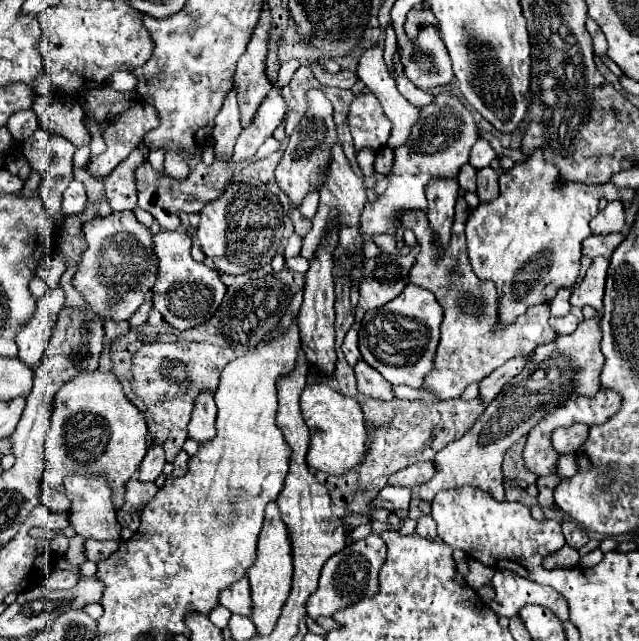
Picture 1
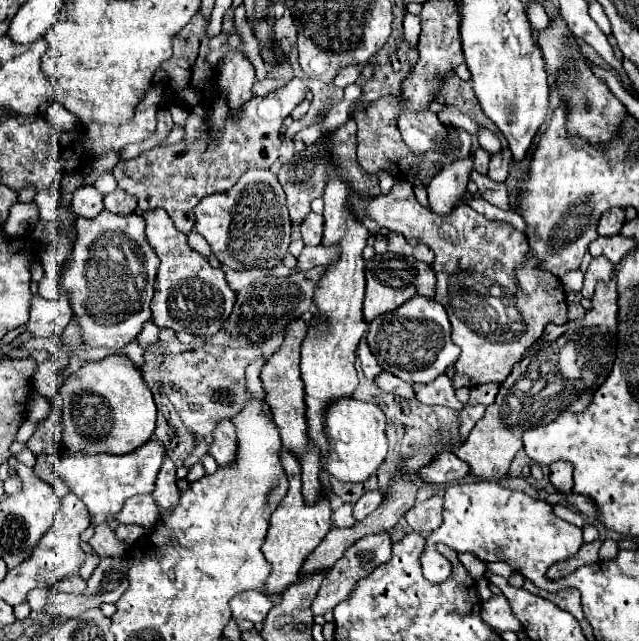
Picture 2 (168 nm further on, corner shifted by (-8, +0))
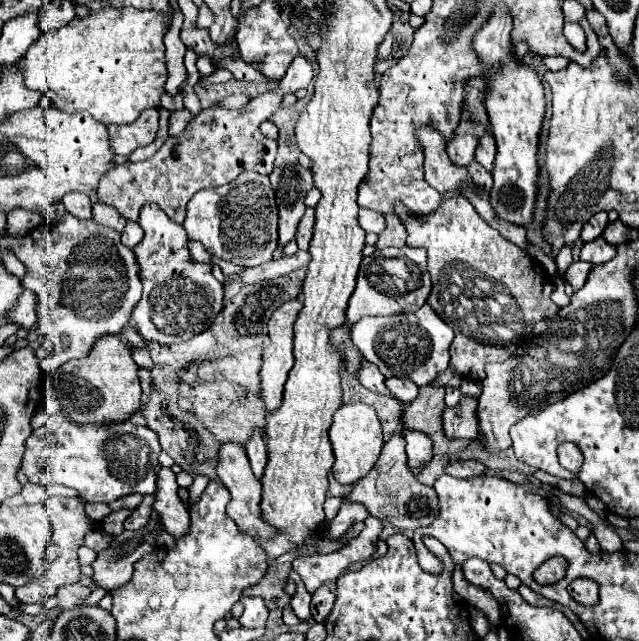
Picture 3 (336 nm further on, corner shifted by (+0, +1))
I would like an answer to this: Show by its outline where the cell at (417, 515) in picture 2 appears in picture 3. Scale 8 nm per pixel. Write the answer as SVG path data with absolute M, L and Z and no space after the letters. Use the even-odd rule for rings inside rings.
M394 431L392 437L384 443L382 453L380 453L380 457L376 461L376 467L370 471L370 475L366 475L366 479L360 479L358 483L354 483L352 485L352 491L344 497L344 501L348 501L348 503L362 503L372 517L378 517L382 521L388 521L388 523L392 523L394 527L398 527L402 531L416 531L418 527L430 525L436 519L436 515L438 515L438 501L436 499L438 499L436 497L436 491L432 487L422 485L408 471L408 467L406 467L406 453L404 453L404 439L402 439L400 431Z

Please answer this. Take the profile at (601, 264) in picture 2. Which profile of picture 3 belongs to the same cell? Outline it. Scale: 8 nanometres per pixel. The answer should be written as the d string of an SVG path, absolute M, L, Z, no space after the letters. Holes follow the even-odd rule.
M574 261L574 263L566 269L564 279L574 287L574 291L578 291L578 289L586 283L590 269L592 269L590 263L586 263L586 261Z

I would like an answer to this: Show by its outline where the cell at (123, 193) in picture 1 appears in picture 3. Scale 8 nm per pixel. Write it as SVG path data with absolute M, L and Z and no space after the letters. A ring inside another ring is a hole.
M94 203L94 213L92 213L92 219L104 227L110 227L110 229L116 229L116 231L122 231L126 221L118 215L118 211L106 207L104 203Z

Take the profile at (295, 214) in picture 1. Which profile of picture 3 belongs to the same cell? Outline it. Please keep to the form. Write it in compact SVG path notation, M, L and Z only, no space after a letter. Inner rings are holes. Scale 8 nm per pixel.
M306 209L300 225L298 225L298 233L296 233L296 243L302 251L308 251L310 239L312 239L312 231L314 231L314 209Z

